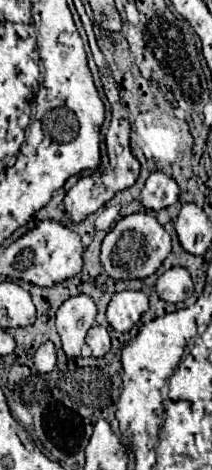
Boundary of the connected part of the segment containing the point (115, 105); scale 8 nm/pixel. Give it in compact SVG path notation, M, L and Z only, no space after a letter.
M92 52L94 54L94 60L98 64L98 70L100 70L100 78L102 78L102 88L104 88L104 94L112 106L112 122L110 122L110 128L106 132L106 148L108 148L108 158L110 158L110 168L102 172L96 172L92 176L86 176L86 178L80 178L66 194L64 198L64 206L68 210L68 216L70 220L74 222L82 222L88 214L96 212L102 204L106 204L118 190L124 190L124 188L130 188L138 174L140 174L140 164L136 160L136 156L132 154L130 150L130 120L128 120L128 112L126 108L120 104L120 92L118 92L118 86L108 70L108 64L104 60L104 54L102 52Z

